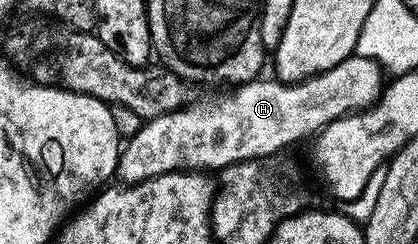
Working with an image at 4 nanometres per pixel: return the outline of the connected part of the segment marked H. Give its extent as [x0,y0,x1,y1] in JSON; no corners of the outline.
[116,53,383,185]

